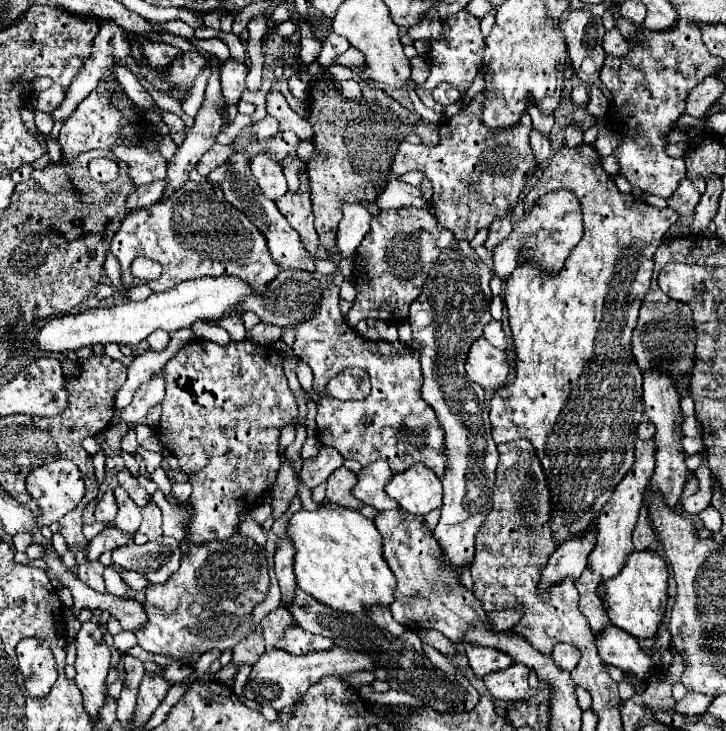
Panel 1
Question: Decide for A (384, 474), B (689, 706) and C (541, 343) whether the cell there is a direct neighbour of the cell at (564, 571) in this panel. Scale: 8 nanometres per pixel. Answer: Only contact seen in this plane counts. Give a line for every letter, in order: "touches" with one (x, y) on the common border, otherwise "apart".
A: apart
B: apart
C: touches (578, 535)

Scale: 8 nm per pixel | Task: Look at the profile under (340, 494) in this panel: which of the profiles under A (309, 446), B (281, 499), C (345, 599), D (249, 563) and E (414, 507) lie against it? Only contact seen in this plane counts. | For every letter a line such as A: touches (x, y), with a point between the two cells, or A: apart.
A: apart
B: apart
C: touches (342, 505)
D: apart
E: apart

